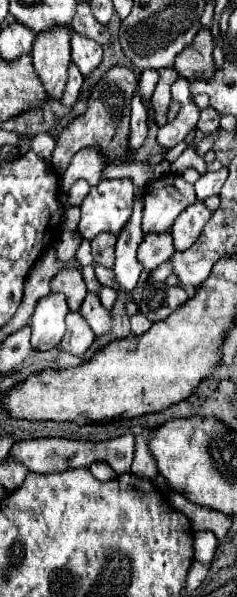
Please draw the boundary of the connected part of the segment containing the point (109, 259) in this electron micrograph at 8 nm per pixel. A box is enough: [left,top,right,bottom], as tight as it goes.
[91,233,117,267]

